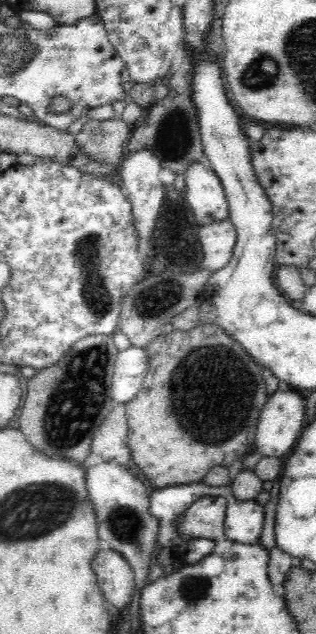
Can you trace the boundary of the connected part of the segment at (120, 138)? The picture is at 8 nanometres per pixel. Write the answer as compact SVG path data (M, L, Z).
M115 116L104 121L89 120L74 135L85 155L118 168L126 154L125 146L127 138L130 138L130 128L120 117Z

